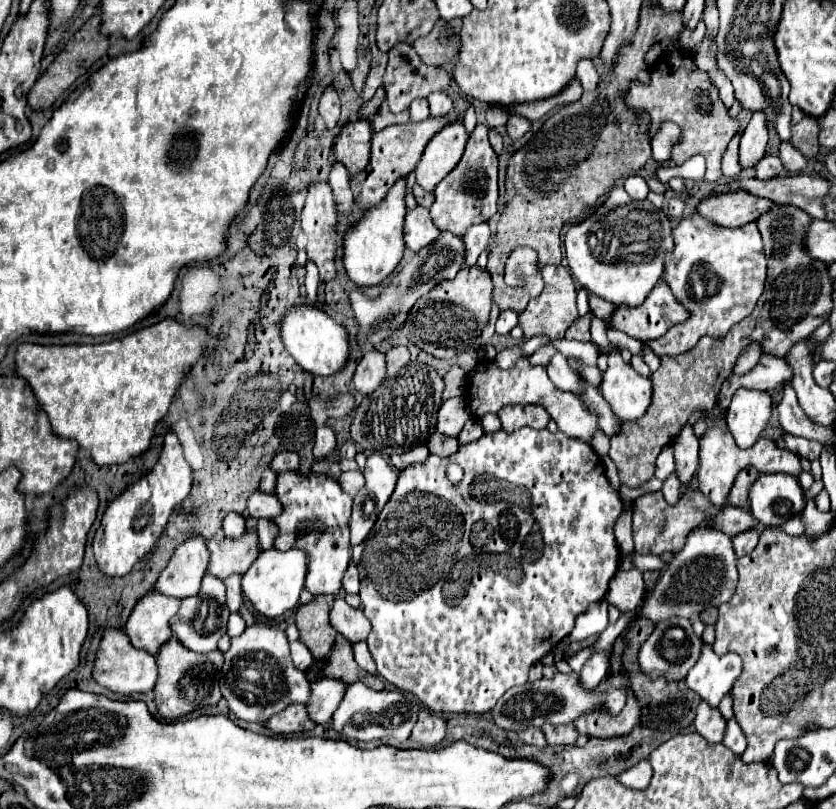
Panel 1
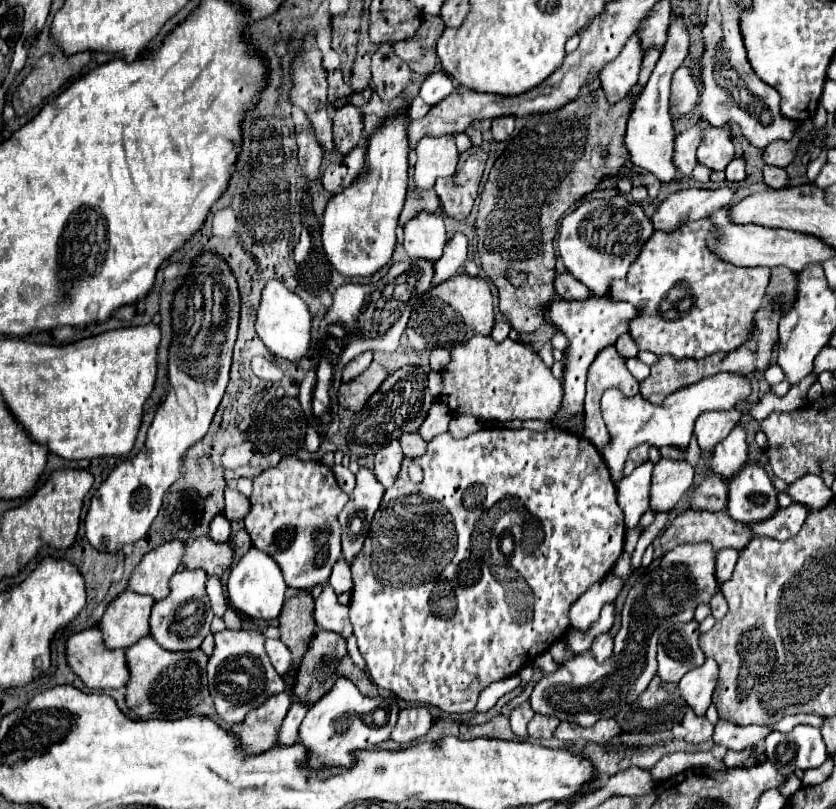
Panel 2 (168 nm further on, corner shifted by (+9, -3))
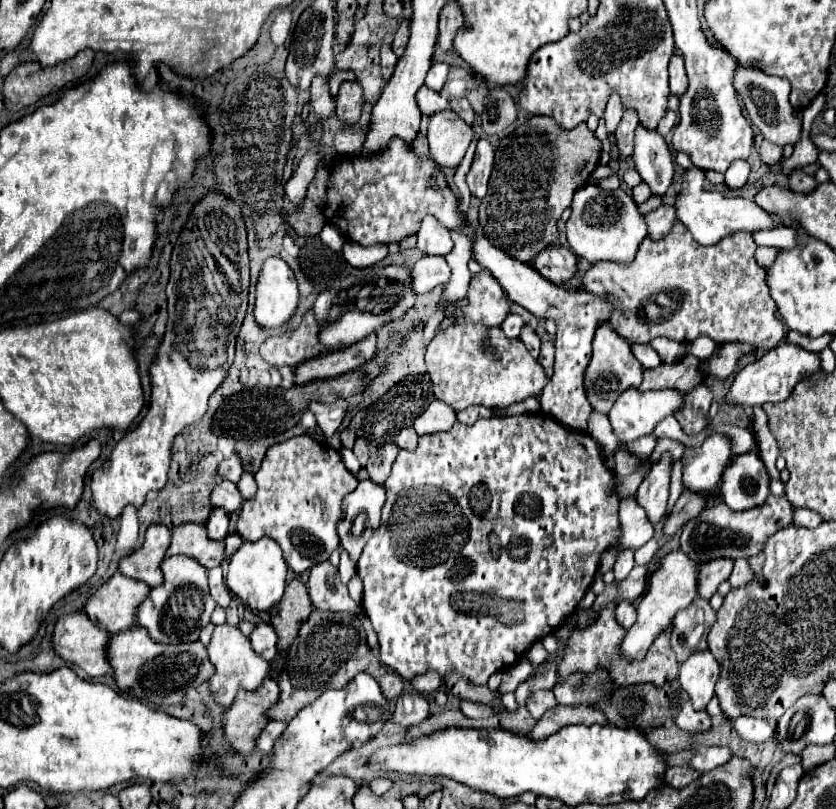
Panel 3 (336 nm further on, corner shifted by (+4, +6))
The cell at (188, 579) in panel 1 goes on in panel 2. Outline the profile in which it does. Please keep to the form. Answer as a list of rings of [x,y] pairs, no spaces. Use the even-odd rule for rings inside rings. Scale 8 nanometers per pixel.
[[[170,540],[148,554],[144,554],[142,562],[136,566],[128,580],[128,588],[138,594],[148,594],[154,600],[162,600],[168,596],[168,580],[178,570],[182,556],[182,542]]]

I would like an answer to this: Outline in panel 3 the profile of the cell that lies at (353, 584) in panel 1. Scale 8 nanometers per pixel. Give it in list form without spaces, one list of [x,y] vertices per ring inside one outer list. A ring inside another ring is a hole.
[[[341,551],[339,575],[341,575],[343,583],[349,583],[349,579],[351,579],[355,573],[357,573],[357,567],[355,567],[355,563],[351,563],[351,561],[349,561],[349,555],[347,555],[347,551]]]

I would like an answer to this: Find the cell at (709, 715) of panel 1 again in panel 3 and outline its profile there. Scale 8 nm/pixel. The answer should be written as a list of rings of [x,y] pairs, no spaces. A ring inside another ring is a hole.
[[[683,705],[679,717],[675,723],[689,733],[699,733],[699,731],[709,731],[711,729],[711,717],[707,711],[695,711],[691,705]]]

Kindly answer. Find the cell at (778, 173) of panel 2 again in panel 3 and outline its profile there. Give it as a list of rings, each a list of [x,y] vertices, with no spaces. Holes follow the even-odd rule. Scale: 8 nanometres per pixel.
[[[795,169],[795,171],[789,173],[789,189],[791,189],[791,191],[807,193],[807,191],[811,191],[815,185],[817,185],[817,181],[815,181],[811,175],[803,173],[801,169]]]

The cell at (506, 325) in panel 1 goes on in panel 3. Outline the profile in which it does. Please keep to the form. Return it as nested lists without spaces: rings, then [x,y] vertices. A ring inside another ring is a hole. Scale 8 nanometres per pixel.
[[[509,313],[507,315],[507,319],[501,323],[501,329],[503,329],[503,333],[507,335],[507,337],[519,337],[519,331],[521,331],[521,327],[523,327],[523,319],[519,317],[519,315],[513,315],[513,313]]]

